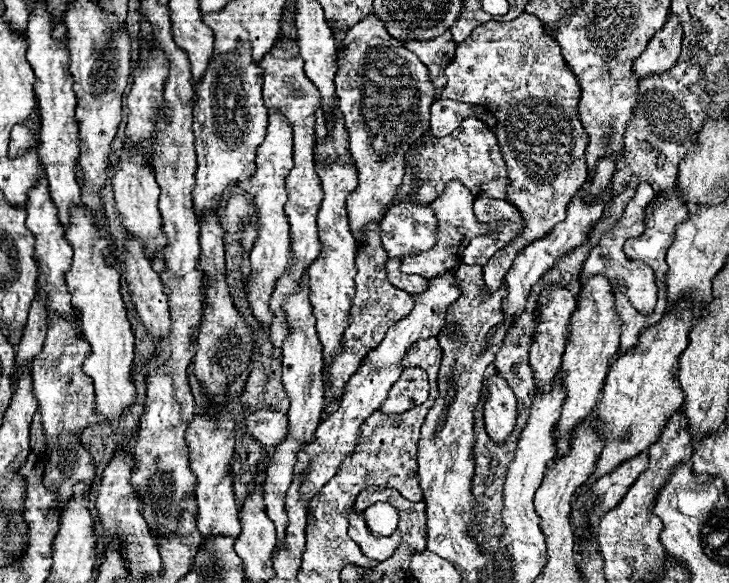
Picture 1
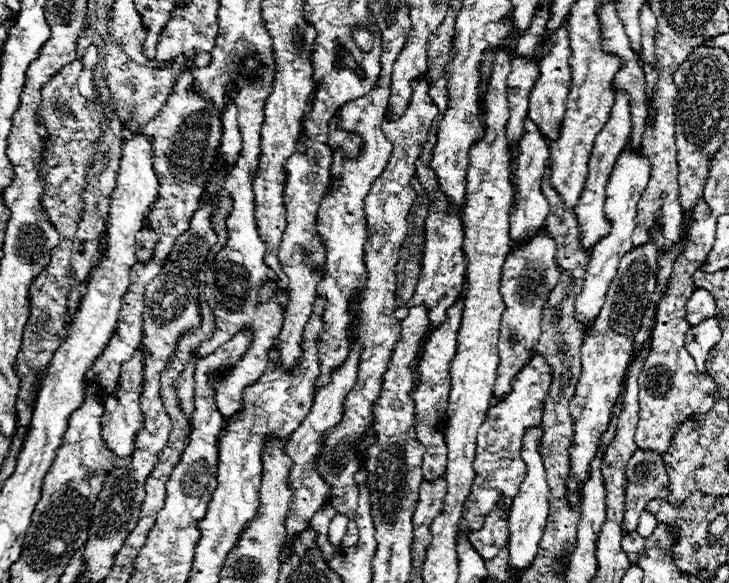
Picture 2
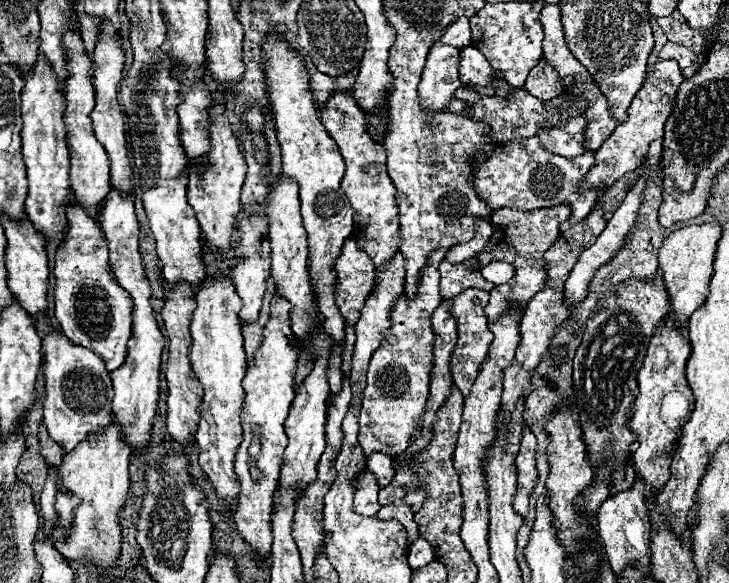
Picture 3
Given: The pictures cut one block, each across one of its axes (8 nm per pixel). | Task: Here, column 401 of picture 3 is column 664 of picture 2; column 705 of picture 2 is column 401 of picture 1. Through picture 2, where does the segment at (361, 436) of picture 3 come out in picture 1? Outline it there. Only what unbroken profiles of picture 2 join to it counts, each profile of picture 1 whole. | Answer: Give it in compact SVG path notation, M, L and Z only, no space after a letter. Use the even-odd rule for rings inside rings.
M404 198L400 206L394 206L380 224L380 240L386 256L404 260L406 256L416 256L430 250L436 244L436 226L436 216L428 204L418 204L412 198ZM406 368L396 384L392 386L388 398L380 406L384 414L402 414L420 406L428 398L428 374L422 368Z

